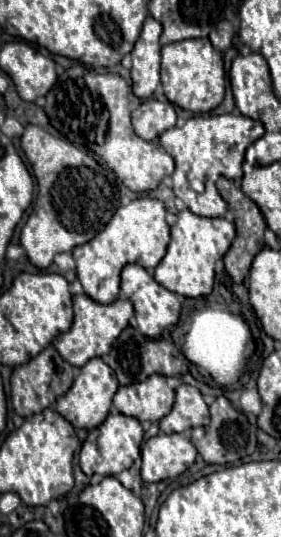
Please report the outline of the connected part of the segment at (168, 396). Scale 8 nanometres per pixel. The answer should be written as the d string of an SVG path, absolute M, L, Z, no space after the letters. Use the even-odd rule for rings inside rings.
M152 374L146 382L120 386L114 394L114 406L126 416L134 416L140 422L158 422L164 418L174 404L174 390L166 384L166 378Z

